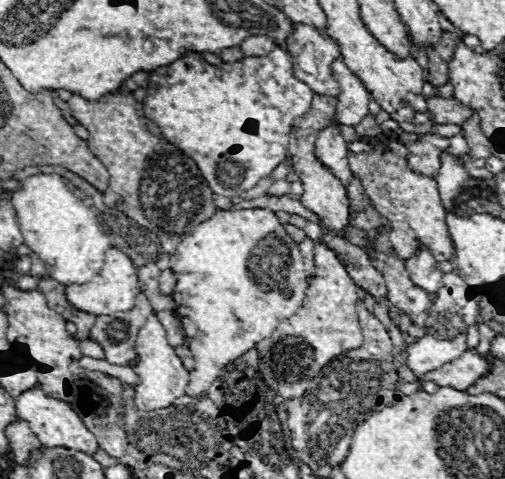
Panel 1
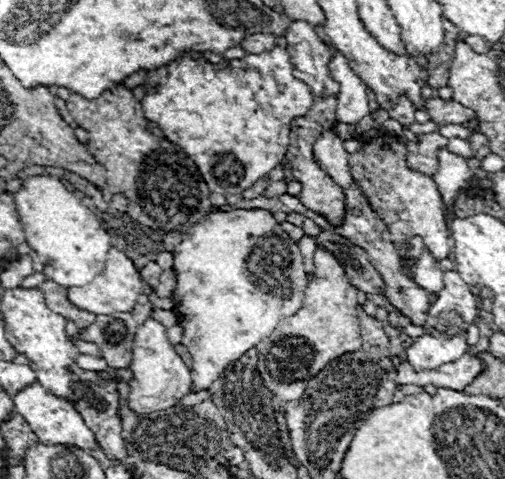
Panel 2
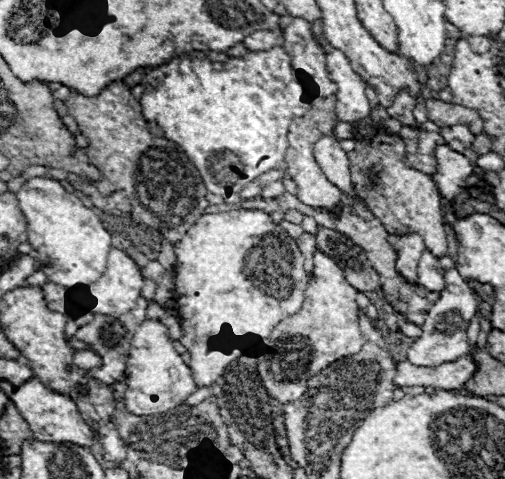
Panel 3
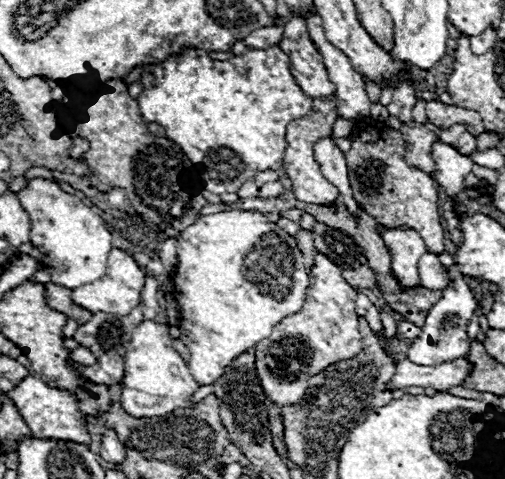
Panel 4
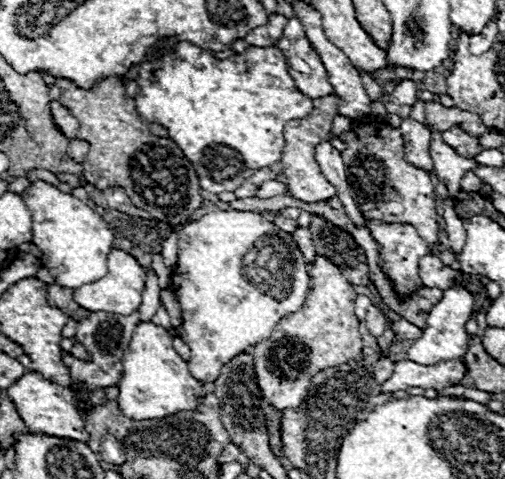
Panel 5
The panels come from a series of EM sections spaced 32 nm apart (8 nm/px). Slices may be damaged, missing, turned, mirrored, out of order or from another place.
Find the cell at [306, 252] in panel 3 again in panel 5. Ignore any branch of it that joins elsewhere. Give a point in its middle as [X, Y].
[303, 236]

